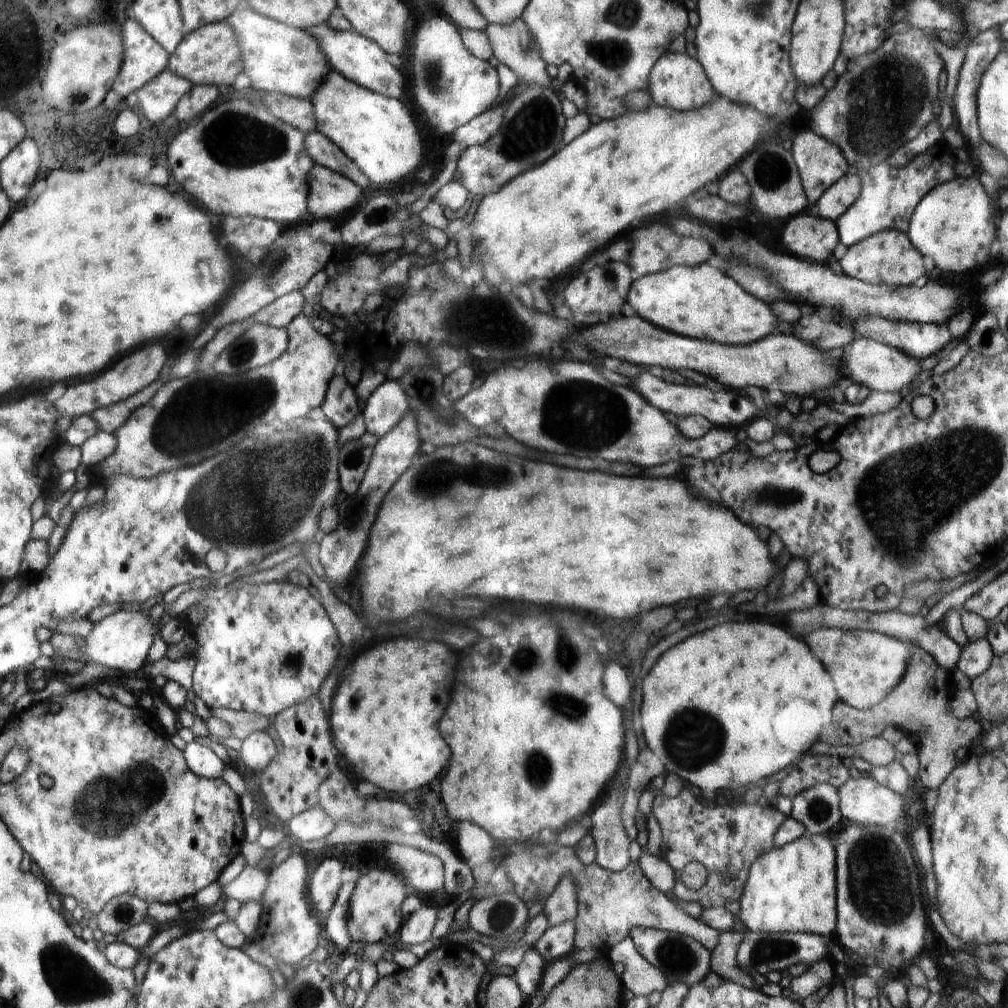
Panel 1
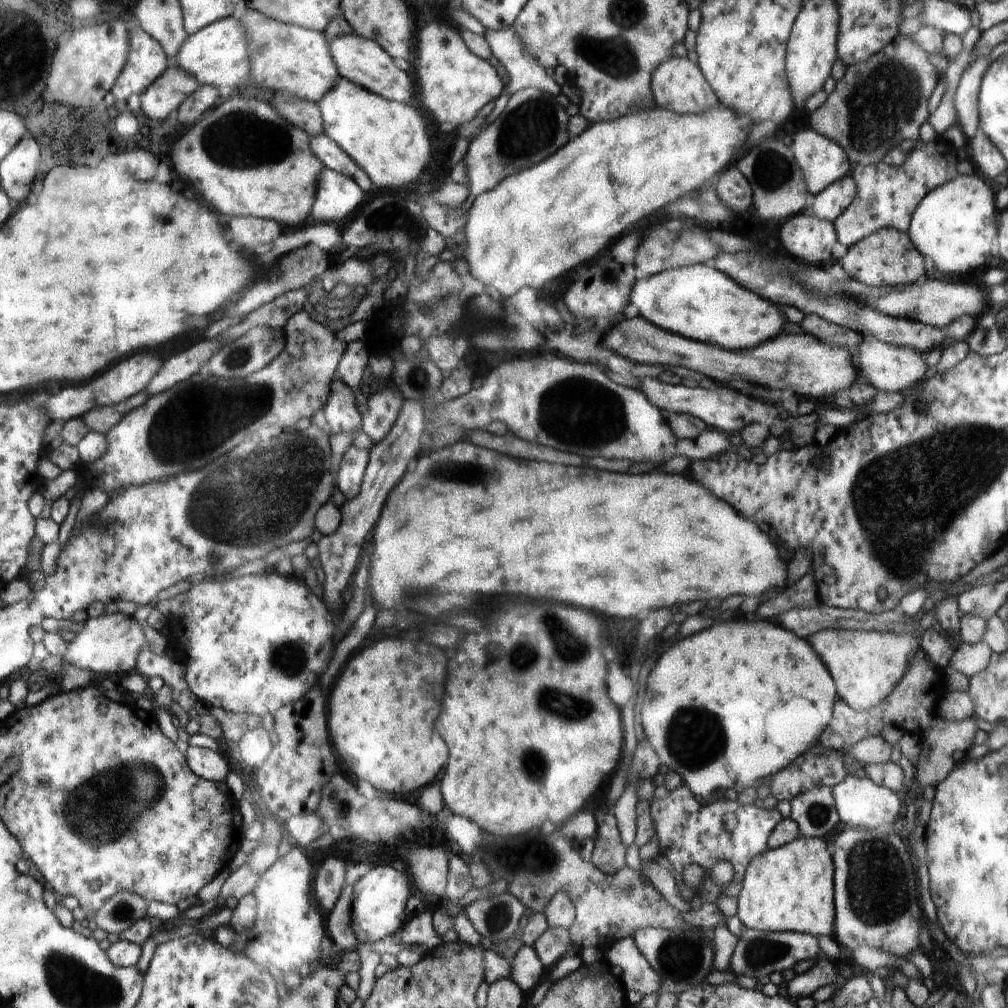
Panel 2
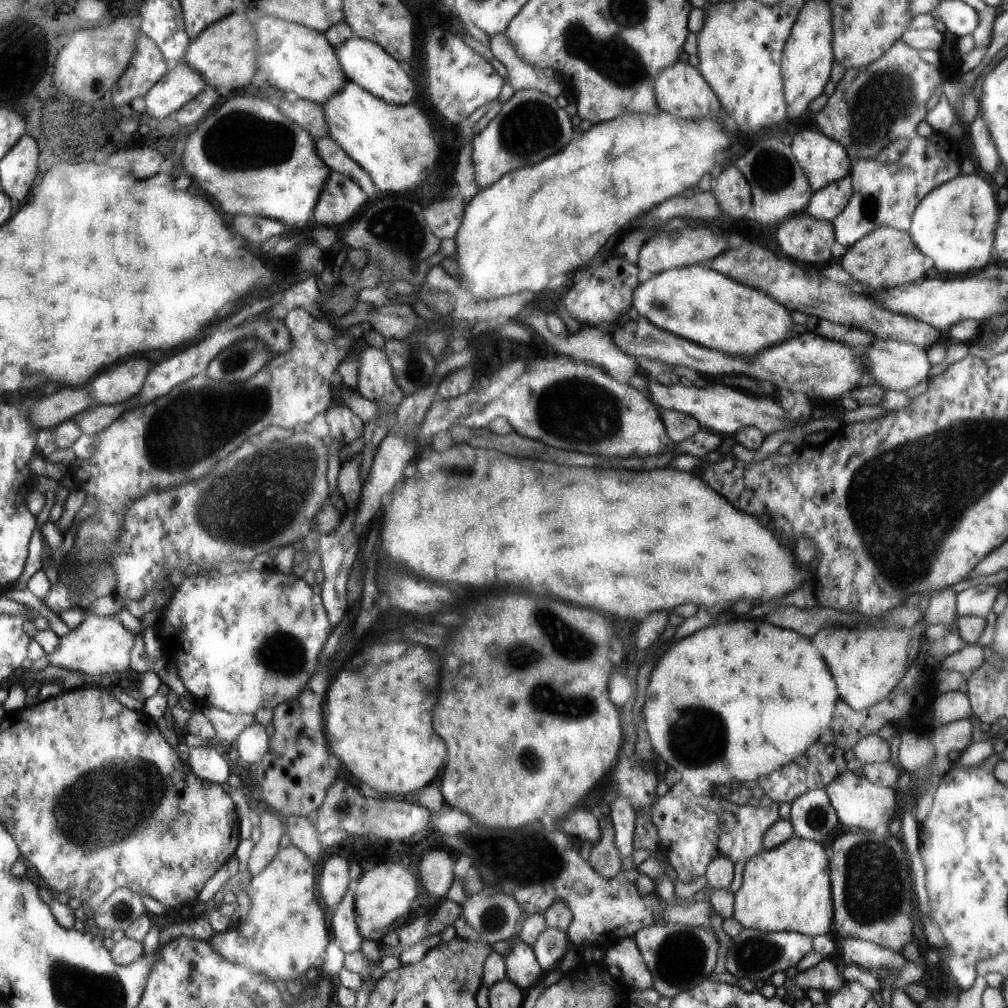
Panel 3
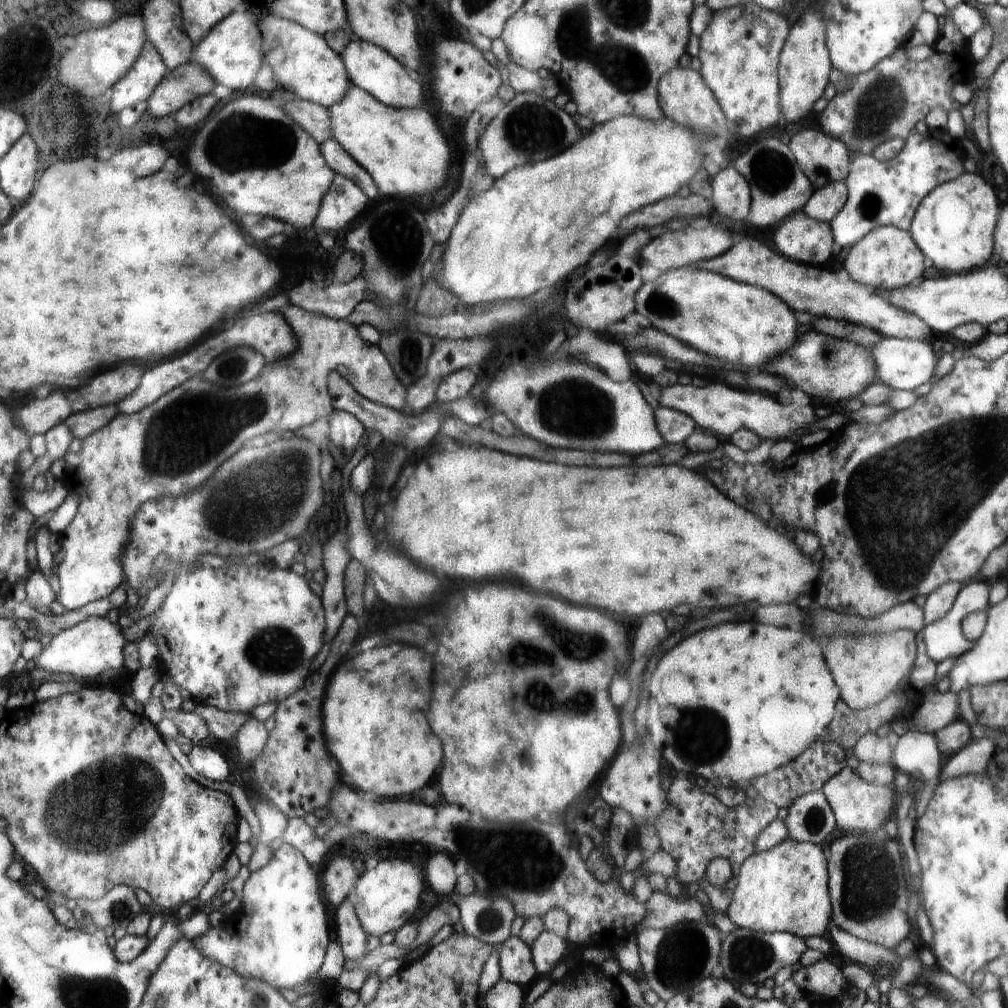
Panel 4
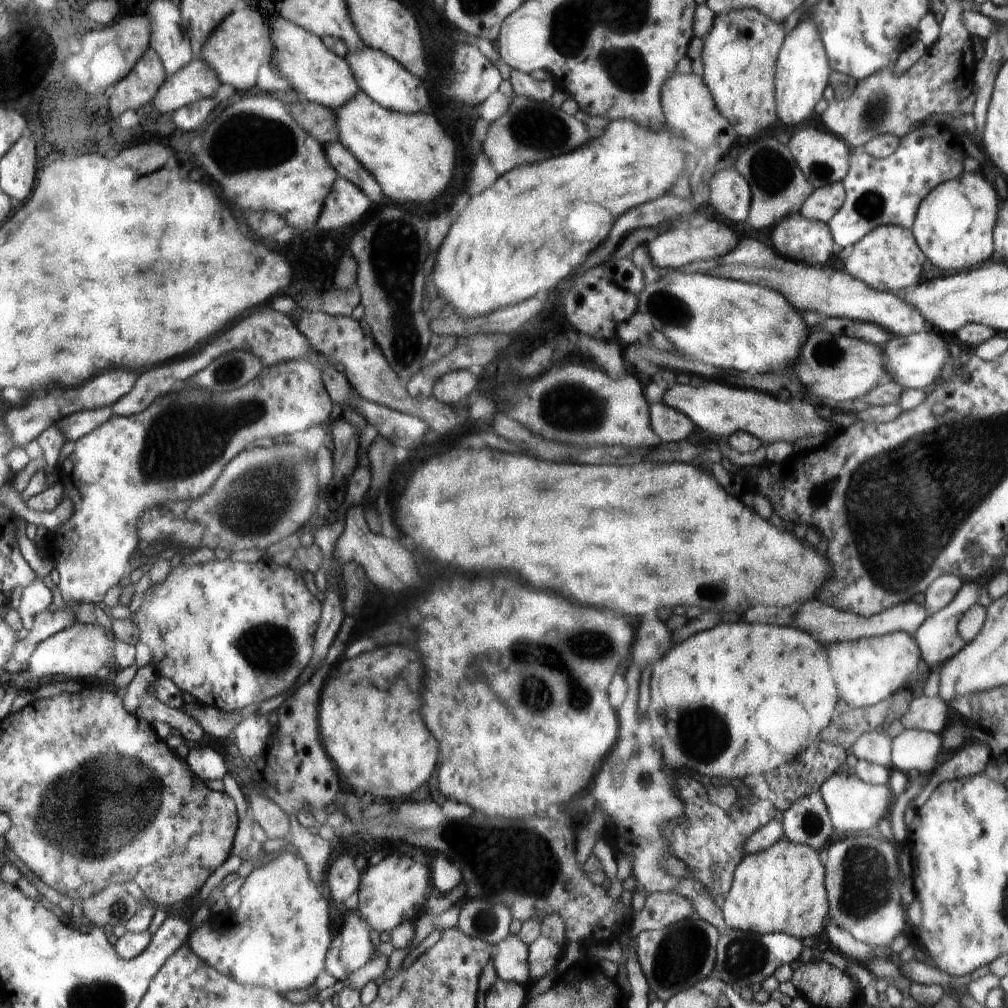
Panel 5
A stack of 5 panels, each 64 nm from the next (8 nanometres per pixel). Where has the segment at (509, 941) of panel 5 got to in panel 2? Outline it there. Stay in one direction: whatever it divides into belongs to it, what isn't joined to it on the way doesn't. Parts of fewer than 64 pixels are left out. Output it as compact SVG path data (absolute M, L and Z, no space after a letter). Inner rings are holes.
M522 944L516 952L514 958L510 960L511 979L515 981L524 992L530 994L539 986L538 982L542 980L544 965L538 958L534 947Z

